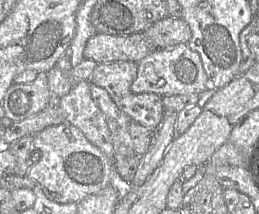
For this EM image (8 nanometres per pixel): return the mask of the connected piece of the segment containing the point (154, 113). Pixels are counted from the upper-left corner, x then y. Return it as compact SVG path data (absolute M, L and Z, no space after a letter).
M131 61L101 63L93 70L89 83L104 88L118 109L135 122L149 130L156 130L164 117L162 96L131 91L137 70L138 63Z

